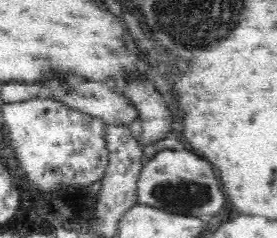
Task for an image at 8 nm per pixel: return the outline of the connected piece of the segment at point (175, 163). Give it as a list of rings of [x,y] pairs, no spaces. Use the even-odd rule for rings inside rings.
[[[166,149],[154,157],[146,165],[142,165],[137,181],[138,201],[152,207],[160,207],[168,212],[174,213],[178,209],[180,215],[200,217],[202,221],[210,221],[216,213],[224,207],[224,195],[220,191],[218,179],[210,167],[208,161],[200,159],[198,155],[190,151],[172,151]],[[176,179],[176,181],[174,181]],[[184,205],[184,207],[180,207]]]

